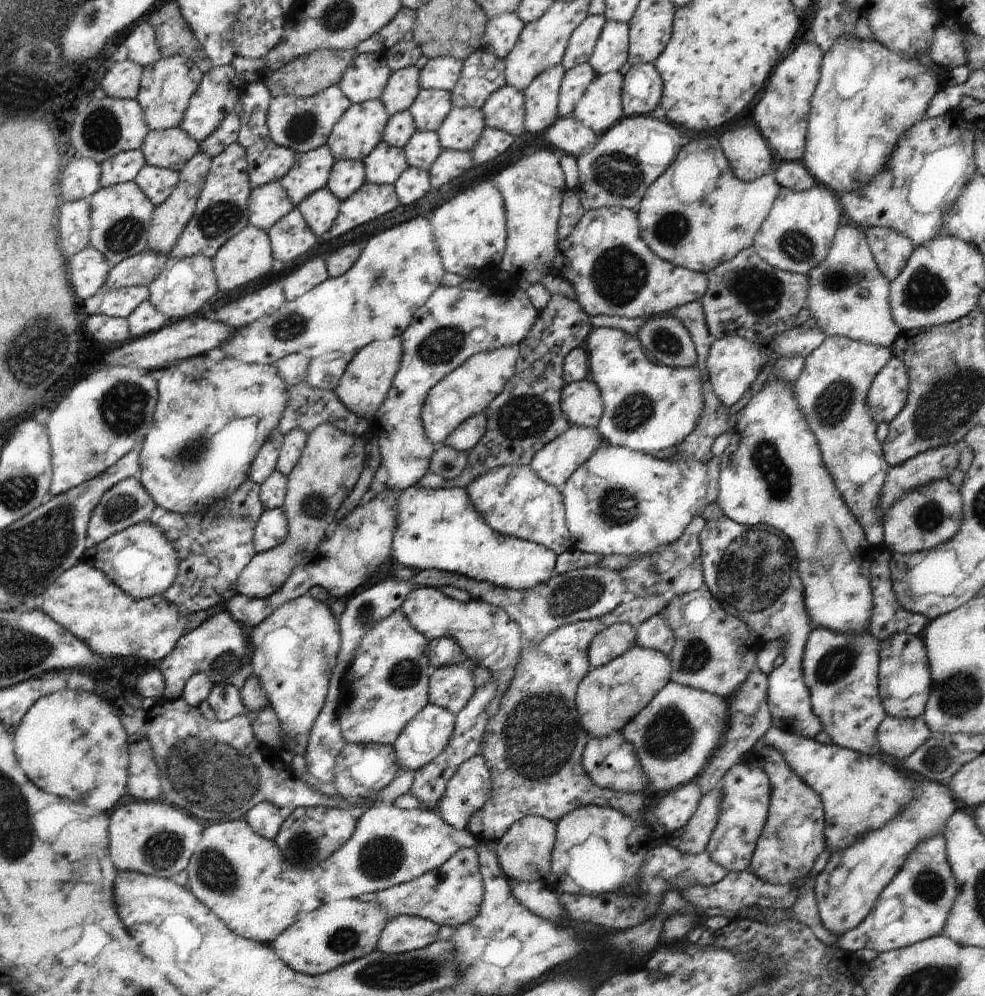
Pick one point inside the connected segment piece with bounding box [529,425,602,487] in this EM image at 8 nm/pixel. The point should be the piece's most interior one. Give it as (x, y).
(554, 463)

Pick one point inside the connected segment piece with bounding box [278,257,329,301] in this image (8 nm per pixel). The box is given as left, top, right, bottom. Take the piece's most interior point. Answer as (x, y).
(304, 278)

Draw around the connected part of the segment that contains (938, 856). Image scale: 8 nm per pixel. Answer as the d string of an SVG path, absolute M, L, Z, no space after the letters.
M941 833L922 840L904 860L904 864L882 889L873 909L860 926L837 935L838 946L850 954L862 948L871 948L879 953L898 950L918 941L942 935L948 912L958 894L956 880L946 854L946 842Z

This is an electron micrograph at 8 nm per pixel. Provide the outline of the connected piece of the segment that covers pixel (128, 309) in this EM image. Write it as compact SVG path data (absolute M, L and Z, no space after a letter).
M132 286L102 292L102 304L97 314L127 319L142 302L149 300L146 286Z

